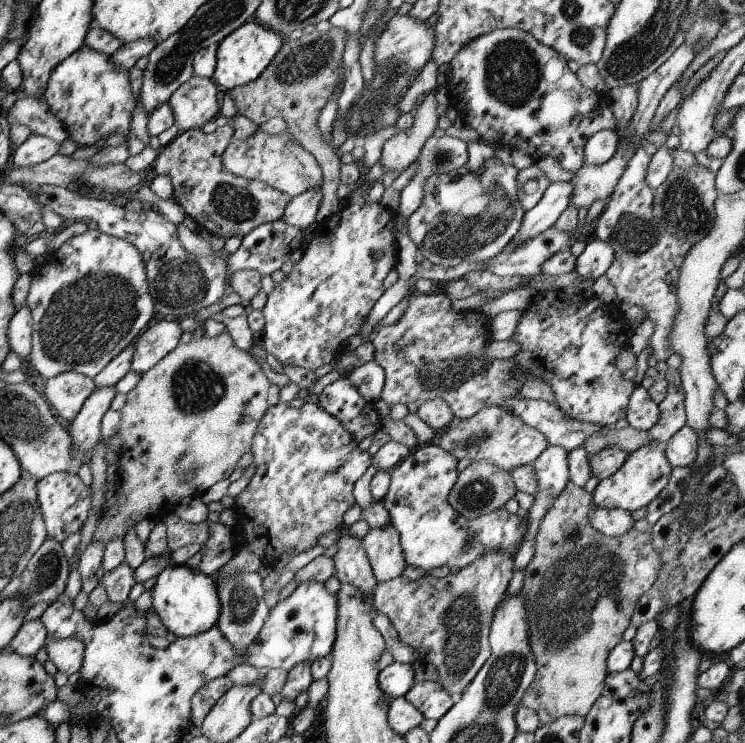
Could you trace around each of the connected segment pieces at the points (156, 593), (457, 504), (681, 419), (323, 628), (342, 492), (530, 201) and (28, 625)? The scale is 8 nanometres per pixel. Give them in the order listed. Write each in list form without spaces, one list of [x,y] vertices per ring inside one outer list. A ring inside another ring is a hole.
[[[167,564],[156,576],[152,587],[152,606],[167,631],[176,637],[190,637],[207,632],[217,624],[220,602],[212,576],[193,570],[186,564]]]
[[[477,461],[471,462],[458,473],[457,480],[447,495],[447,502],[461,516],[473,519],[503,507],[503,504],[512,498],[516,491],[511,475],[507,471],[485,461]]]
[[[671,382],[666,384],[665,397],[657,405],[657,423],[646,431],[649,442],[664,445],[675,432],[686,425],[684,393],[679,387]]]
[[[305,581],[286,598],[277,601],[268,609],[263,626],[259,629],[258,636],[248,646],[244,653],[244,660],[258,670],[281,669],[288,672],[295,664],[313,662],[328,656],[335,640],[335,620],[337,618],[337,597],[325,590],[323,583]]]
[[[310,400],[301,408],[281,401],[268,406],[257,424],[250,451],[255,473],[235,496],[238,541],[247,544],[261,565],[270,567],[278,558],[293,558],[309,550],[321,534],[342,524],[345,510],[354,504],[353,484],[370,465],[367,451],[357,448],[339,420]]]
[[[534,163],[518,170],[515,176],[515,186],[517,186],[517,200],[521,204],[521,210],[523,212],[531,210],[539,202],[543,191],[549,184],[545,174]]]
[[[39,618],[23,621],[7,648],[21,656],[35,656],[46,644],[46,630]]]

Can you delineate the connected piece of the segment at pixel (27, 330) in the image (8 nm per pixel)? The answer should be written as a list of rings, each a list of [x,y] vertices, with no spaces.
[[[23,306],[13,313],[6,330],[8,349],[20,359],[25,358],[30,353],[31,331],[31,314],[29,314],[29,308]]]

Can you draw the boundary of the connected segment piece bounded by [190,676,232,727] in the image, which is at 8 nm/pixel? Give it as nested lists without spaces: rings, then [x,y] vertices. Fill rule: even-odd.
[[[219,677],[206,682],[191,696],[191,726],[199,727],[203,718],[207,716],[211,707],[225,694],[226,690],[232,685],[227,678]]]

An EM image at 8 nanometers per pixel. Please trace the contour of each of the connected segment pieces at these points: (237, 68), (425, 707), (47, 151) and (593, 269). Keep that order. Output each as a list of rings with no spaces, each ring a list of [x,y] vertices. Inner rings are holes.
[[[254,19],[247,21],[227,34],[223,40],[217,41],[215,68],[211,79],[220,89],[227,91],[235,86],[243,86],[266,70],[282,44],[278,33],[263,28]]]
[[[435,681],[414,683],[404,694],[405,700],[412,704],[424,719],[439,720],[453,704],[451,696]]]
[[[29,135],[27,140],[19,144],[13,150],[13,154],[10,154],[10,161],[13,166],[19,166],[19,168],[32,167],[51,158],[57,150],[59,150],[59,145],[46,136]]]
[[[586,237],[585,249],[576,257],[574,271],[582,278],[597,279],[604,275],[614,258],[608,243],[596,237]]]

